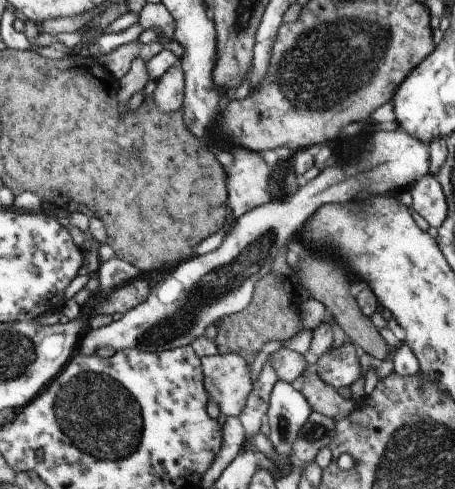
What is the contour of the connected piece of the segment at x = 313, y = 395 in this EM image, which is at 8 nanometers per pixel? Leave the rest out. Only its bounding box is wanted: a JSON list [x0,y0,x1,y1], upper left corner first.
[300,369,356,419]

